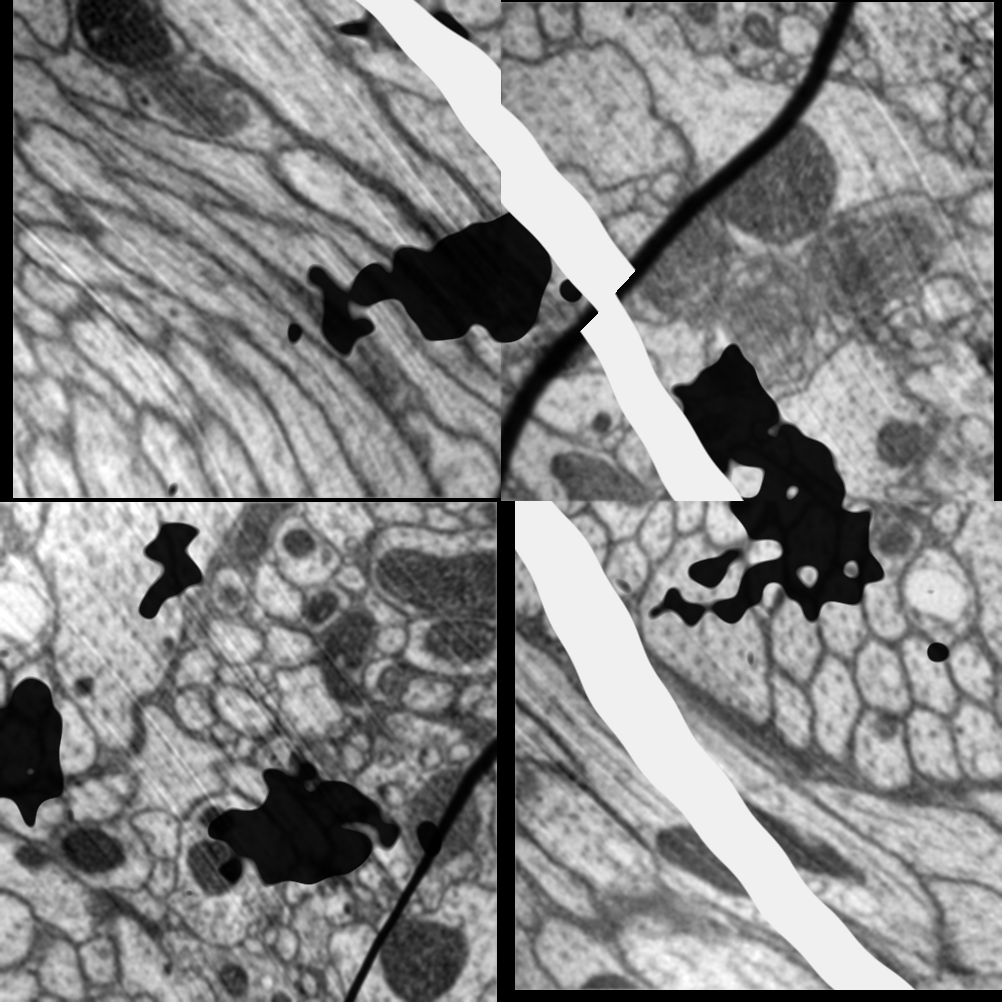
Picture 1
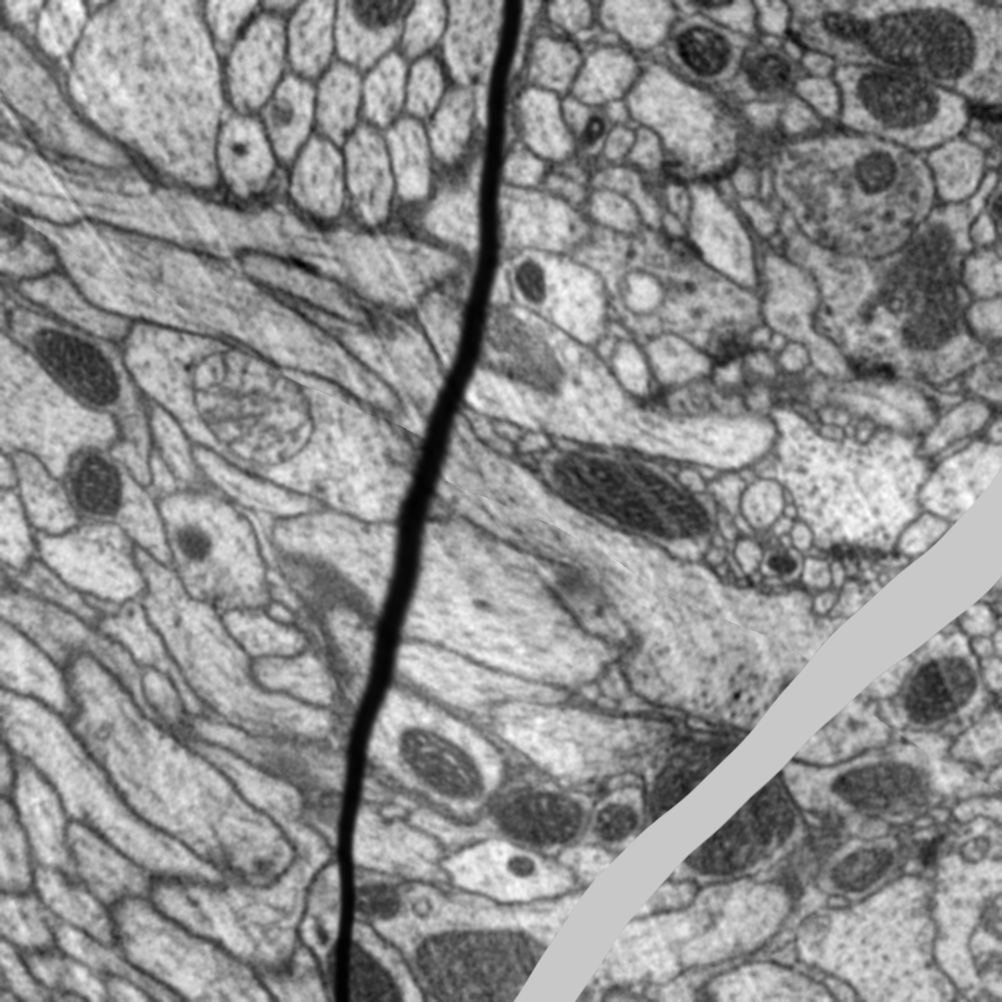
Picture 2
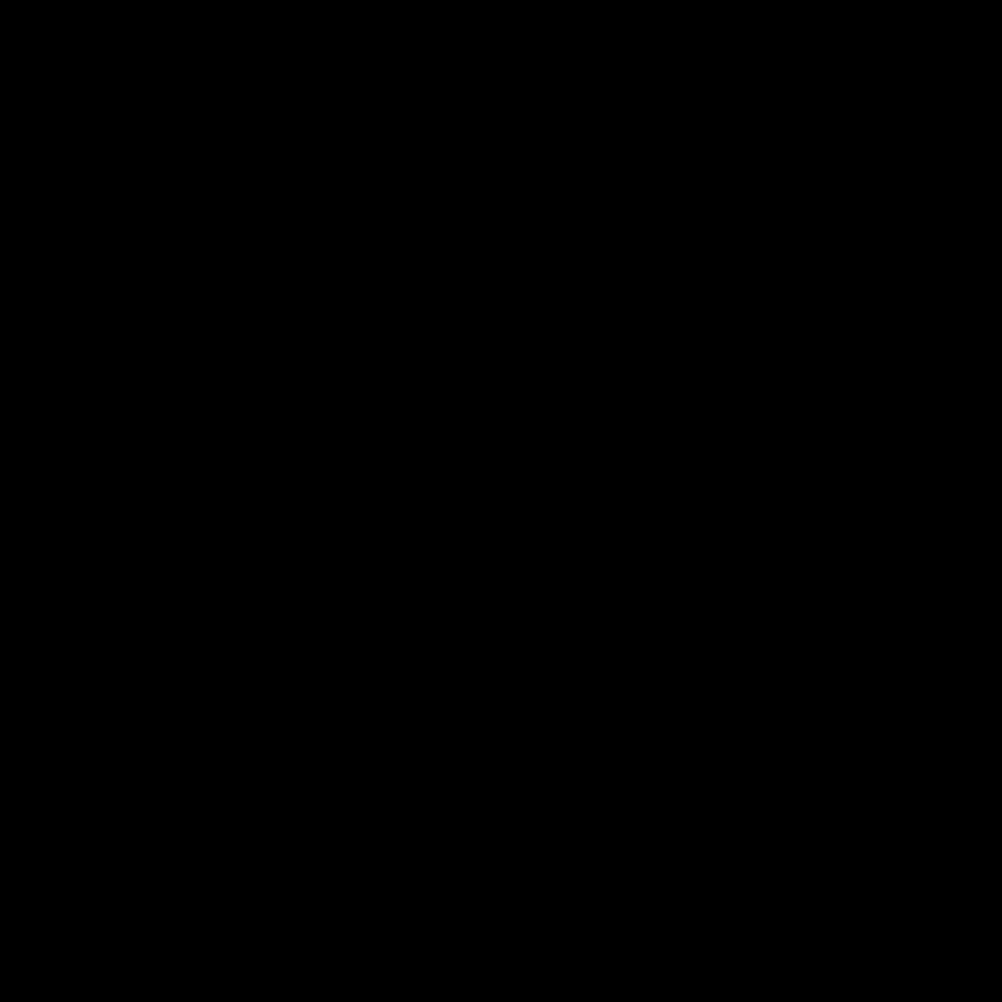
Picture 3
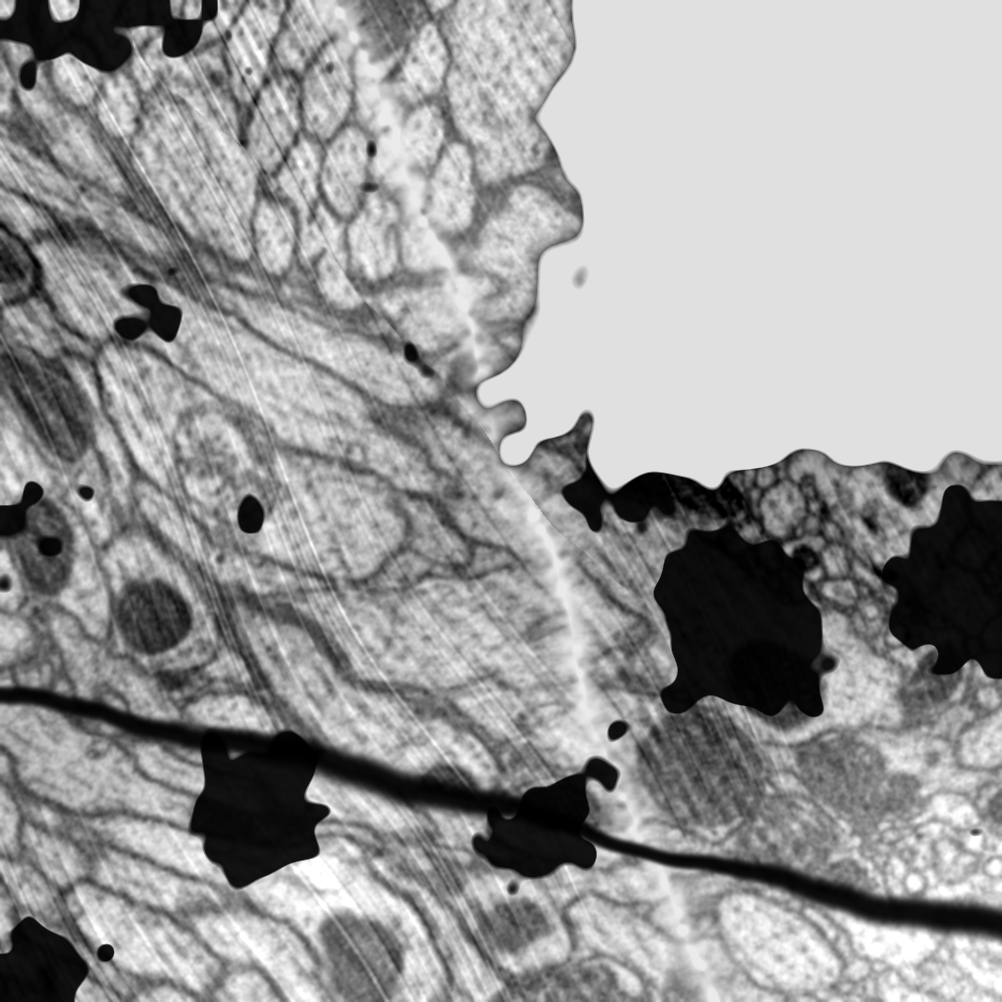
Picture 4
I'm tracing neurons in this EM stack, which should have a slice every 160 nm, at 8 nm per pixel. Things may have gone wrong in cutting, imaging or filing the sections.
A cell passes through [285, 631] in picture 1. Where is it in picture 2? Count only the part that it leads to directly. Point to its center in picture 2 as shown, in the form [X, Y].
[606, 74]

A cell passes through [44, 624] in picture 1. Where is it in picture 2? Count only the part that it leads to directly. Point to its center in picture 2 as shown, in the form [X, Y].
[425, 22]

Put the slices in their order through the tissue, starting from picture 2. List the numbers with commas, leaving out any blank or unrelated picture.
2, 4, 1

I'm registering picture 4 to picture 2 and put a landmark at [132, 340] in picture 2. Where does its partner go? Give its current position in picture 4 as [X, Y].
[114, 376]

